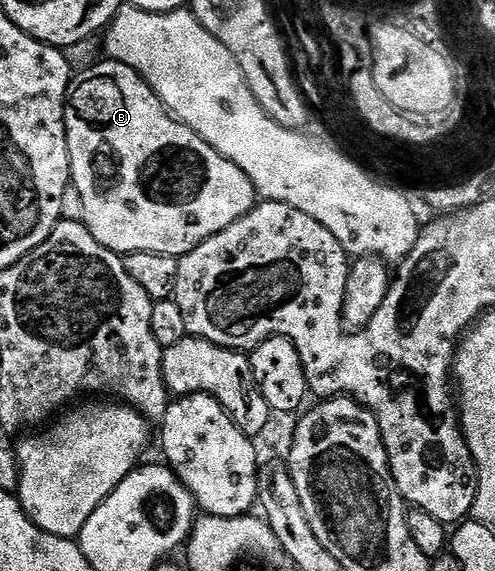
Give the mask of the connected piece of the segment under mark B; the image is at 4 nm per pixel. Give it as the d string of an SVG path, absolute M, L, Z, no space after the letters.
M101 59L98 65L72 78L65 126L71 159L69 176L83 199L83 224L113 253L151 251L180 259L211 235L219 235L219 231L243 219L258 204L257 188L247 174L172 116L148 81L121 61Z

